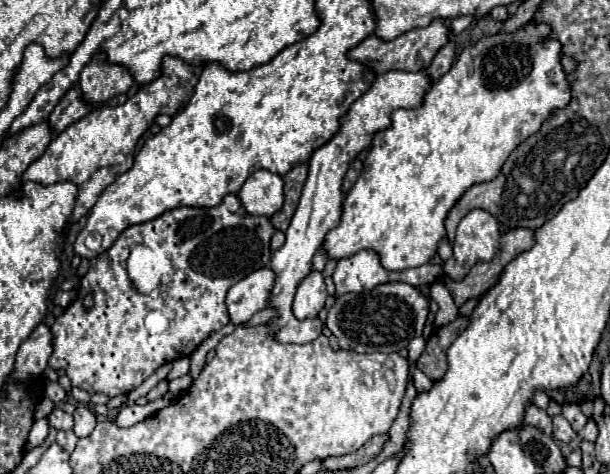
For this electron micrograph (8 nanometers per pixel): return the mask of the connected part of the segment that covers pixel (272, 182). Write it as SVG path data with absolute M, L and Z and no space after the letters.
M259 169L249 175L237 197L251 215L271 217L281 209L285 199L283 179L277 173Z

